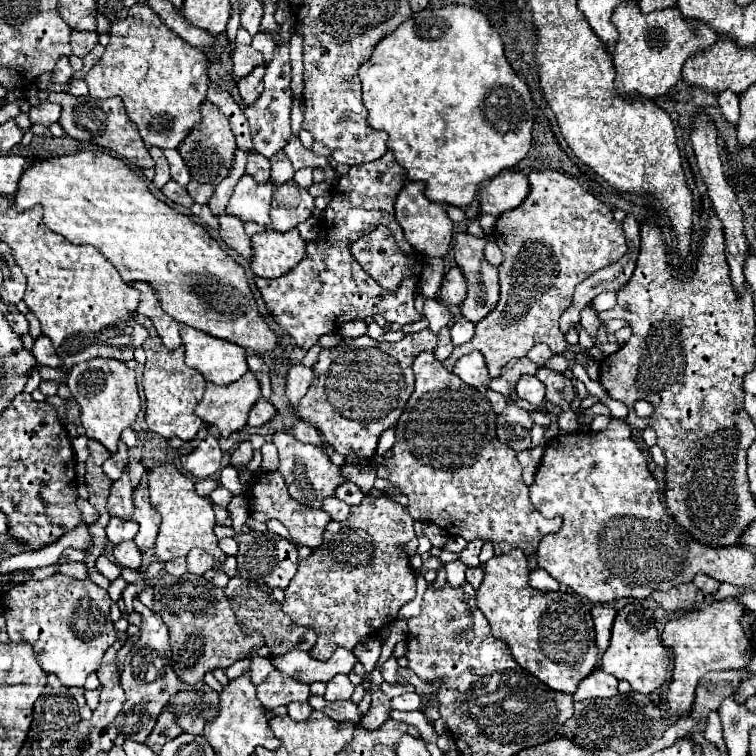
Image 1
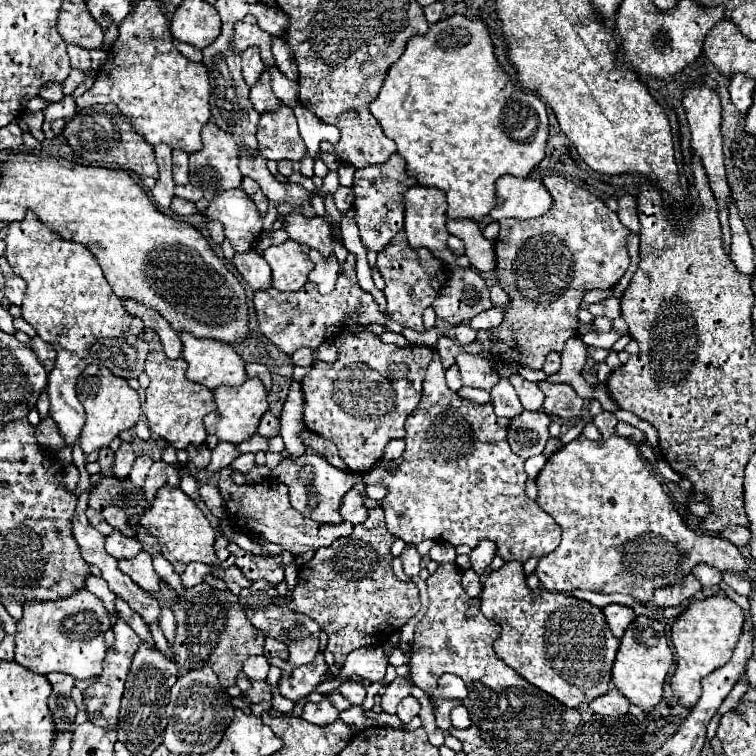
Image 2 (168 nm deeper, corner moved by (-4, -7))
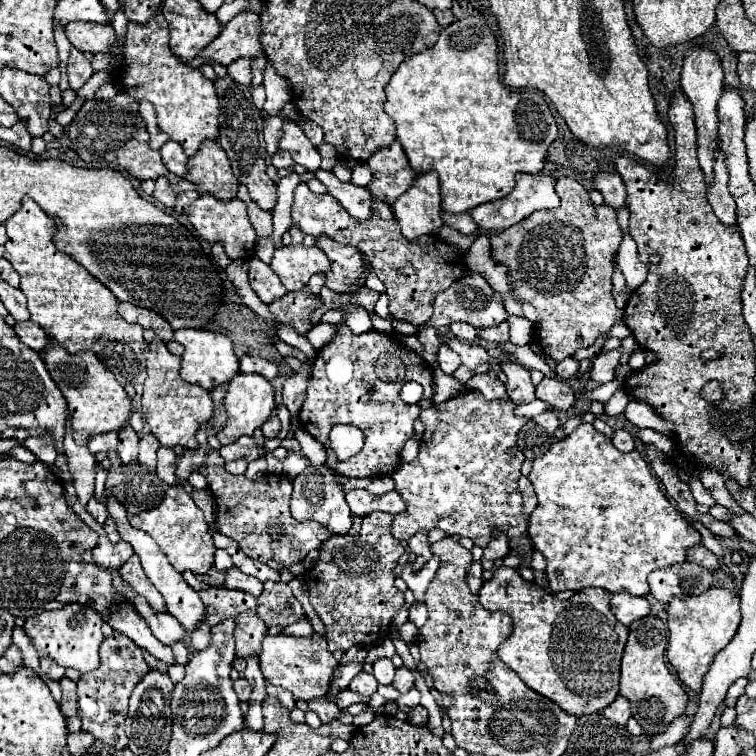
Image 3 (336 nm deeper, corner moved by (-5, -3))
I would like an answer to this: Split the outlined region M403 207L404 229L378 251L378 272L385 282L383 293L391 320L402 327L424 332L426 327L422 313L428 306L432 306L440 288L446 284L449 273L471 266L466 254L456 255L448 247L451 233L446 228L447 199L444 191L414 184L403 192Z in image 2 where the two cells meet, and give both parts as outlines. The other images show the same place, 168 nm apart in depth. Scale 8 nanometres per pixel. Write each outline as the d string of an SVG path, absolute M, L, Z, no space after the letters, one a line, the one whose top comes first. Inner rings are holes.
M419 184L408 187L403 192L404 207L404 231L407 235L407 241L410 248L426 248L434 257L441 259L442 266L448 273L454 272L459 268L471 268L470 261L466 254L456 255L448 247L448 239L451 235L446 228L447 224L447 199L444 191L436 187L425 187Z
M403 230L397 233L386 247L378 251L377 266L385 282L383 293L388 302L387 312L391 320L417 332L426 331L422 313L428 306L432 306L440 288L449 278L449 273L442 266L441 259L434 257L429 249L410 248L406 232Z

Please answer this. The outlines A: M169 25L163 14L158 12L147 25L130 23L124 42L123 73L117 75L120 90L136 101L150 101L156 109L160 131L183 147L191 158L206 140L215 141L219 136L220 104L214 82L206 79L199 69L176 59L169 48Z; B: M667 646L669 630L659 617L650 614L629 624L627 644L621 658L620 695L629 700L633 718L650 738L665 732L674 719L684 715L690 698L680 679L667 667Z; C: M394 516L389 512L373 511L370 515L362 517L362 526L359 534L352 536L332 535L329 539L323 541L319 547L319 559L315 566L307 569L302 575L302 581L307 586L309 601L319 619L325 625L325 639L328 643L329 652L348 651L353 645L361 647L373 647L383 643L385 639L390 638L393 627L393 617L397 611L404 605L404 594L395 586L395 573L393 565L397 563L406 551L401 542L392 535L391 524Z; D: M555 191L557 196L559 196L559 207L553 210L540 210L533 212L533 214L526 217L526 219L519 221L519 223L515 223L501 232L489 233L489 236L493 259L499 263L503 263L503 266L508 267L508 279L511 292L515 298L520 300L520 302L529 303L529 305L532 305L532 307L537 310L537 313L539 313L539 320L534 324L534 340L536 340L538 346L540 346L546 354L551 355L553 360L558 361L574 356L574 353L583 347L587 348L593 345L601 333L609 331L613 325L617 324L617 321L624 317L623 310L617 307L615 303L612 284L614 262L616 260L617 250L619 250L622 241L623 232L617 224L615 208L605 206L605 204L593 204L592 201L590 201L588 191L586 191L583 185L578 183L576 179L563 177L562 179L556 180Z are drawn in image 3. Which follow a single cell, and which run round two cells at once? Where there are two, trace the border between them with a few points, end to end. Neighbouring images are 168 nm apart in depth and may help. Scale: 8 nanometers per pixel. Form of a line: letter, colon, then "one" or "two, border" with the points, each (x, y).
A: one
B: one
C: one
D: one

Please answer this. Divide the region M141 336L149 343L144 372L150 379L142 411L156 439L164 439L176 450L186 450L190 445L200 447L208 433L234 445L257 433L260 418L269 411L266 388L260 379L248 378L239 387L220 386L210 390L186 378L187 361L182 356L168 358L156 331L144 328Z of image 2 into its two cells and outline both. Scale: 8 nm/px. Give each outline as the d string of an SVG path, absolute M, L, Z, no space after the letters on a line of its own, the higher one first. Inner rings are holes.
M144 328L141 336L149 343L149 351L145 360L144 372L149 377L149 385L146 391L146 399L142 404L142 411L147 418L147 425L150 428L154 437L162 438L167 441L169 446L174 449L186 450L190 445L194 447L200 447L202 443L205 443L208 433L206 432L205 425L203 423L204 417L207 413L211 413L215 409L215 403L213 403L213 390L208 389L190 381L186 378L187 361L182 358L170 359L165 355L162 343L160 342L159 335L156 331L150 328Z
M248 378L239 387L220 386L213 389L213 403L215 403L214 411L207 413L203 419L206 432L216 435L220 441L234 445L257 433L260 418L269 411L266 388L257 378Z

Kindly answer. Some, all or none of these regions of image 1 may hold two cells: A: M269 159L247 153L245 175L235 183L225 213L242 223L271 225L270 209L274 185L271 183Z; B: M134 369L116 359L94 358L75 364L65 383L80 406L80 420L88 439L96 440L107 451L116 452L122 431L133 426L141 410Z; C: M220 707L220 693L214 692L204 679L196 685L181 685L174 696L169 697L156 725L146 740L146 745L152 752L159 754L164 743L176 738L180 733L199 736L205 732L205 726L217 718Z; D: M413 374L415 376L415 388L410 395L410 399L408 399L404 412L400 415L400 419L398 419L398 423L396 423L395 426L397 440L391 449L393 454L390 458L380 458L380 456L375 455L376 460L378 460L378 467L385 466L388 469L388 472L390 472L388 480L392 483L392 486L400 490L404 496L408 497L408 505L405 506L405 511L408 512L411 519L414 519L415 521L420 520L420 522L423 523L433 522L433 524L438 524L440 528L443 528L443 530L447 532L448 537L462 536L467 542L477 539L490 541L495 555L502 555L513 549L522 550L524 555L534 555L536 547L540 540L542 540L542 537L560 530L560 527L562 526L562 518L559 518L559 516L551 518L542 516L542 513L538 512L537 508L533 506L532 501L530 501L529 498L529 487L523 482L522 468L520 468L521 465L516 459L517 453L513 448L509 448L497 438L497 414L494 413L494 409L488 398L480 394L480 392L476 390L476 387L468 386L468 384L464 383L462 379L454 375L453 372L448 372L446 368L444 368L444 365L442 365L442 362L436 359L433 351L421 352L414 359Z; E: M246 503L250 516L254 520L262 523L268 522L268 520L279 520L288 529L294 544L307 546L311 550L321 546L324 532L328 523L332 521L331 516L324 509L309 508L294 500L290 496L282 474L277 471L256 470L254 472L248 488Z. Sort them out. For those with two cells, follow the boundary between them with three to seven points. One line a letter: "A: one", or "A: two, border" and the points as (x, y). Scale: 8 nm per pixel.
A: two, border (245, 175), (249, 175), (258, 183), (270, 182)
B: one
C: two, border (165, 709), (172, 713), (174, 721), (181, 732)
D: one
E: one

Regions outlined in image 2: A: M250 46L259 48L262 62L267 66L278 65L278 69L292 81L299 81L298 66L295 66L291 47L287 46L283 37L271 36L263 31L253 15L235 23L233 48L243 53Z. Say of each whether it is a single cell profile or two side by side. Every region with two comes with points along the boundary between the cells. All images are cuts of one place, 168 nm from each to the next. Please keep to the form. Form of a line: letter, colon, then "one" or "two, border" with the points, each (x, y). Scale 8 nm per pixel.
A: two, border (271, 36), (270, 51), (275, 63)

